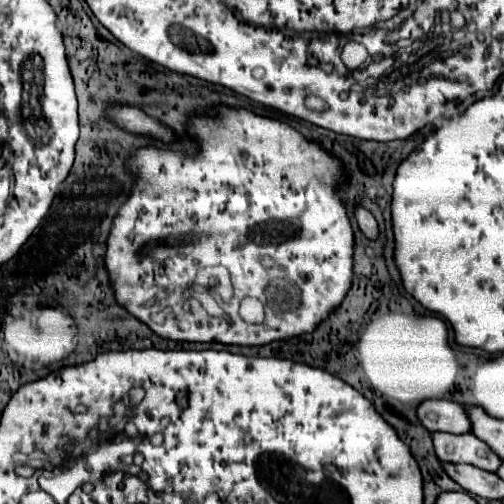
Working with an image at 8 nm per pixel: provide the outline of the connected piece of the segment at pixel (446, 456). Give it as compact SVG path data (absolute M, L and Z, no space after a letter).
M432 432L432 440L434 440L434 452L442 462L472 464L488 472L496 472L496 468L502 464L502 458L498 458L472 432L462 436L454 436L450 432Z

